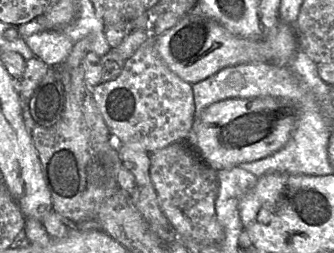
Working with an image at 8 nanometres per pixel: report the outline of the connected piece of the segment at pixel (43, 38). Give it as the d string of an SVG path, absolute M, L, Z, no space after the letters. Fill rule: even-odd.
M63 29L44 30L24 38L24 41L32 50L34 56L43 60L50 68L60 66L71 53L74 44Z

